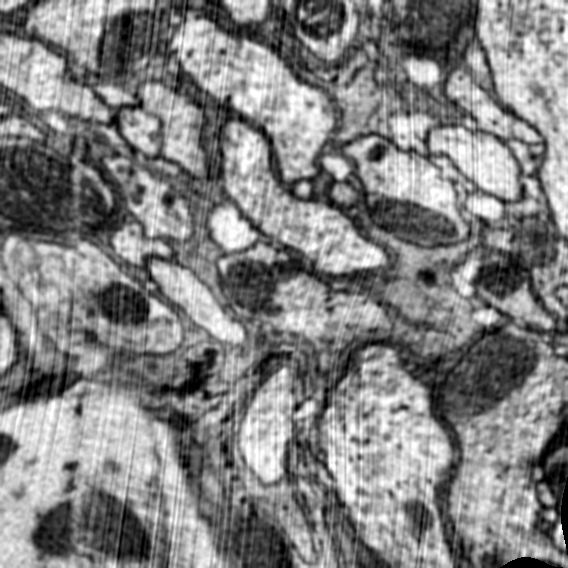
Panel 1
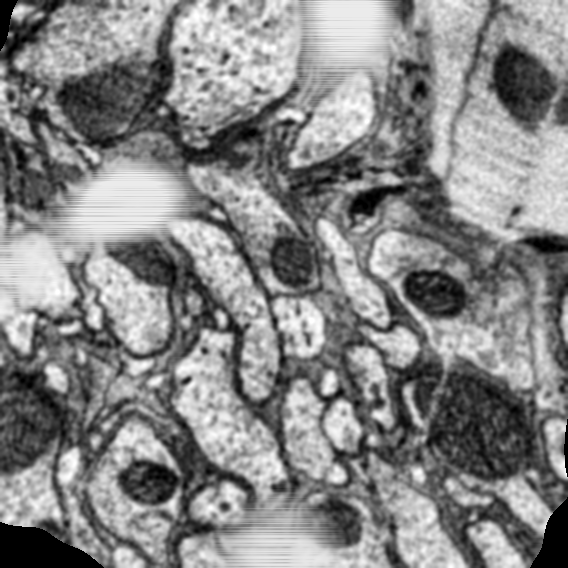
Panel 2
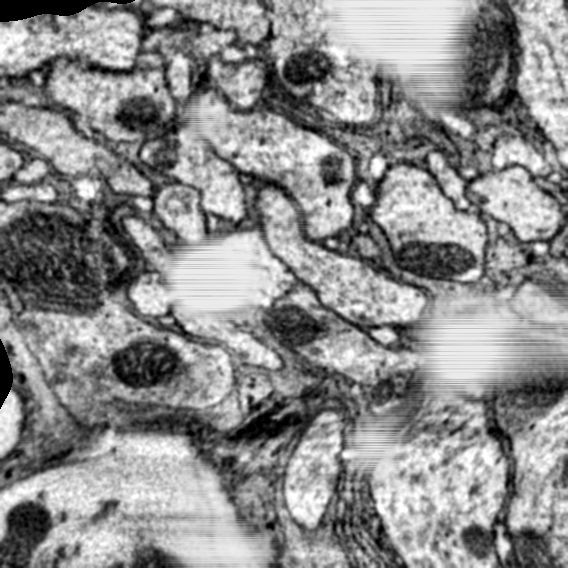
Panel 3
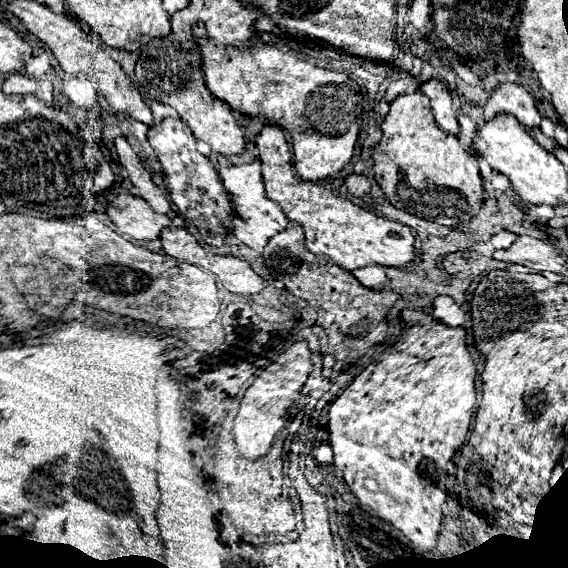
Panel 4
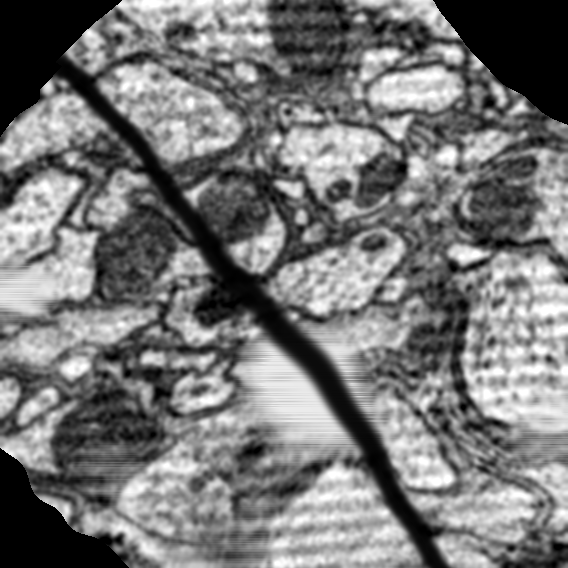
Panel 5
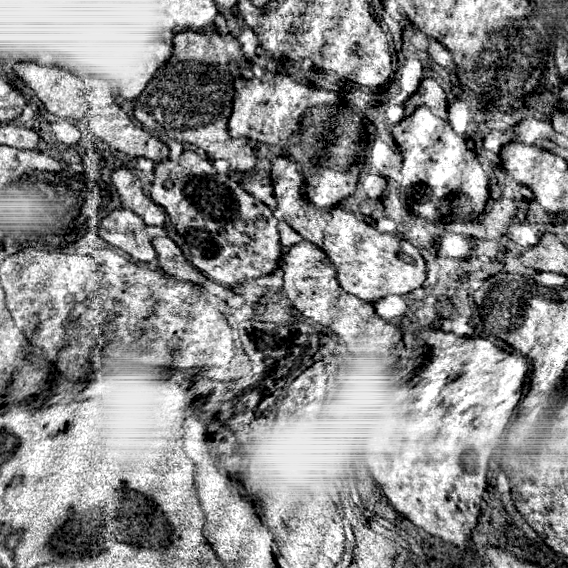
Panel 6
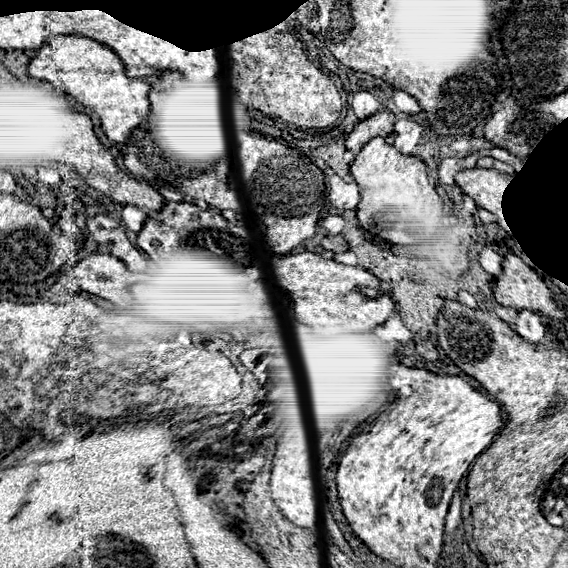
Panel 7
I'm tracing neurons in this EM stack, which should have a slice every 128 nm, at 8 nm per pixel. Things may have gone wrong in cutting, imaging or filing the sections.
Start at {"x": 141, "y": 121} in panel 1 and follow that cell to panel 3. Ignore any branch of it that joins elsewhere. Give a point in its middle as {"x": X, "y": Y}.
{"x": 177, "y": 205}

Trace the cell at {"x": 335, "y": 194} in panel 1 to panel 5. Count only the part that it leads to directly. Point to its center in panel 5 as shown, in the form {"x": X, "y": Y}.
{"x": 316, "y": 232}

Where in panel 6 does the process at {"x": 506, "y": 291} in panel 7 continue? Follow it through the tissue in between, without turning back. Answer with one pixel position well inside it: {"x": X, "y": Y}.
{"x": 550, "y": 255}

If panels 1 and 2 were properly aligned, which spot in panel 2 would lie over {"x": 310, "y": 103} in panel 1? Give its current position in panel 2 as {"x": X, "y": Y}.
{"x": 183, "y": 403}

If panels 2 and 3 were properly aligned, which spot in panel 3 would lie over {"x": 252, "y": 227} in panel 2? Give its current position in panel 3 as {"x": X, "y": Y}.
{"x": 341, "y": 337}

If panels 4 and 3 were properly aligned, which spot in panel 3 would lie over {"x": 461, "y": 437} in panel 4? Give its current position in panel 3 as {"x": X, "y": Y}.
{"x": 507, "y": 493}

